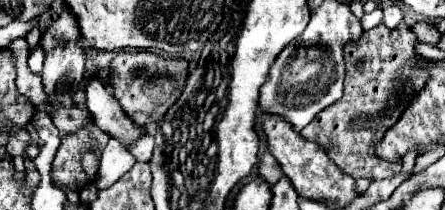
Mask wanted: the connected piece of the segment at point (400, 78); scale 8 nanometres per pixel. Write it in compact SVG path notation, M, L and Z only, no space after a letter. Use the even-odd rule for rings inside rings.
M400 23L396 29L378 25L364 31L360 39L346 43L344 97L326 107L326 111L320 111L314 121L300 131L306 139L322 143L328 157L336 159L336 165L355 180L388 179L398 175L402 169L402 163L378 159L378 155L374 155L374 143L382 141L382 135L402 117L402 111L408 107L416 91L422 91L426 85L428 71L418 63L418 55L414 51L416 43L418 39L406 23ZM358 61L362 61L362 67L356 67Z

